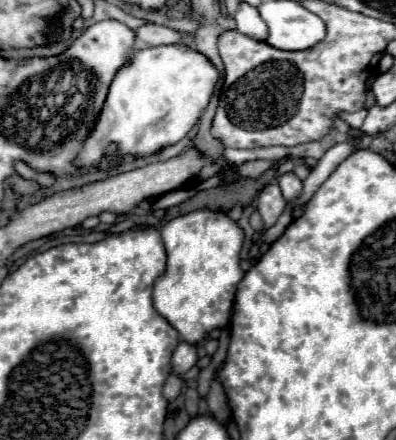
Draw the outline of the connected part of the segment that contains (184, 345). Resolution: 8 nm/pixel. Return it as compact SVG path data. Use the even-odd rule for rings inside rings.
M181 341L173 353L173 373L175 375L183 375L185 371L189 371L193 365L197 363L197 347L187 343L187 341Z

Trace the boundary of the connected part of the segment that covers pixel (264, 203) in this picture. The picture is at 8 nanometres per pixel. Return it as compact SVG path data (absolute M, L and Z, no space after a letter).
M271 183L267 187L263 187L257 195L257 211L263 217L263 229L267 231L283 213L283 209L287 207L287 201L281 195L281 189L277 183Z

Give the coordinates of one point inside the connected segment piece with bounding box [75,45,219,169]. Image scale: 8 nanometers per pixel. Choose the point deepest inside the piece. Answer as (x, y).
(153, 102)

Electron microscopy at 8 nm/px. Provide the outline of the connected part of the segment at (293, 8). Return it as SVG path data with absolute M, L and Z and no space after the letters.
M297 1L261 3L259 15L269 27L267 43L275 49L301 51L317 45L325 37L325 21Z

